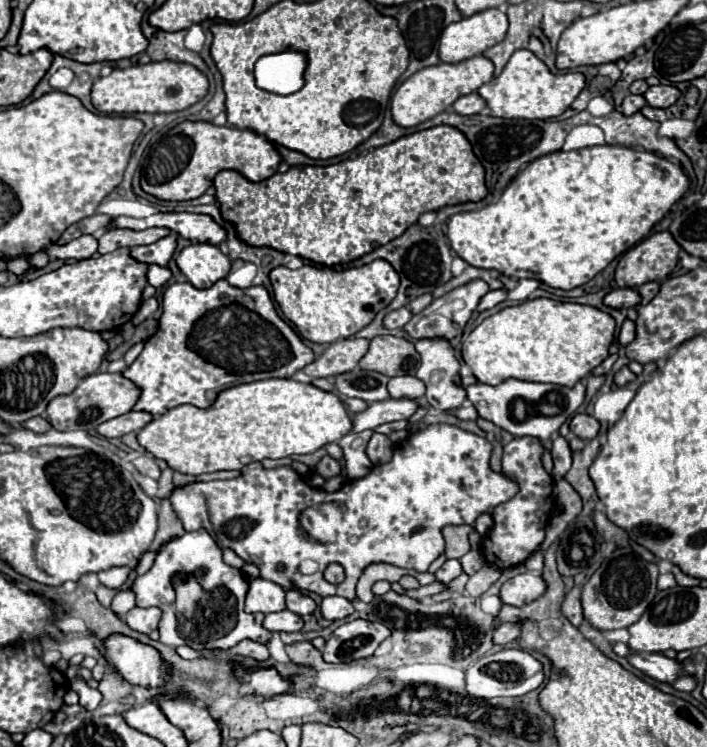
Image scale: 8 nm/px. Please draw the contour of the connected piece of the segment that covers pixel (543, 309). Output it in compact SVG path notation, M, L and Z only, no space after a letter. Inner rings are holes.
M535 298L485 318L463 342L461 354L483 384L501 384L503 380L517 378L573 388L609 356L613 338L615 320L607 312L573 302Z

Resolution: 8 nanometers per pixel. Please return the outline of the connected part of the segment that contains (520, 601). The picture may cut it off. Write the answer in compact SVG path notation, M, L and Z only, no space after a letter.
M525 572L525 574L517 574L515 578L511 578L511 580L505 582L501 586L499 598L501 598L503 604L521 608L521 606L531 604L533 600L537 600L543 592L545 592L543 578L539 574Z

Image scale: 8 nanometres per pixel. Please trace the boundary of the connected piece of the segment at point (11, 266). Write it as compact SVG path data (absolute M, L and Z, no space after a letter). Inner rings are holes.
M17 258L17 260L9 260L9 262L7 262L7 270L13 272L15 276L25 274L29 268L31 268L31 264L29 264L25 258Z

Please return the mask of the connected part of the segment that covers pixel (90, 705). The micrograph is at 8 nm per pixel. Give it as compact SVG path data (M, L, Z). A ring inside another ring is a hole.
M77 678L73 680L71 684L71 690L75 690L79 694L79 704L85 708L85 710L95 710L97 704L101 702L101 692L99 690L93 690L87 686L87 682L83 678Z

